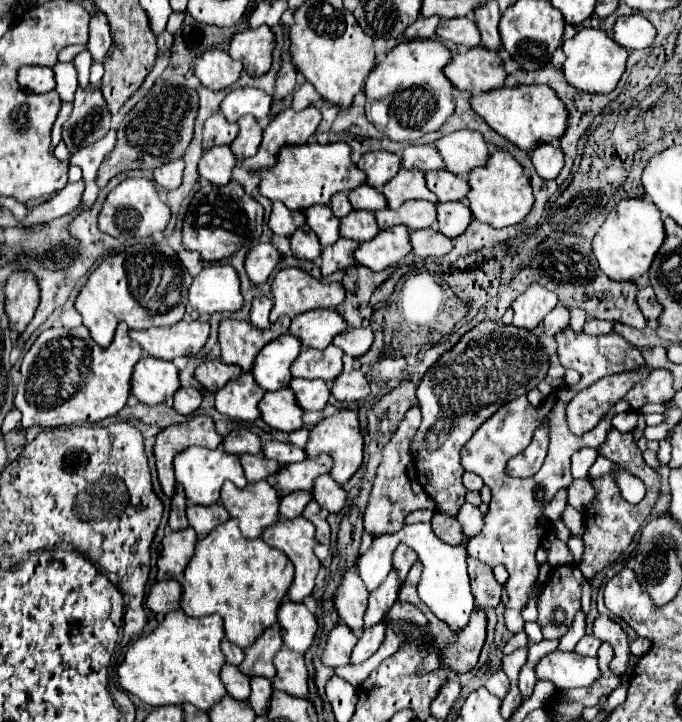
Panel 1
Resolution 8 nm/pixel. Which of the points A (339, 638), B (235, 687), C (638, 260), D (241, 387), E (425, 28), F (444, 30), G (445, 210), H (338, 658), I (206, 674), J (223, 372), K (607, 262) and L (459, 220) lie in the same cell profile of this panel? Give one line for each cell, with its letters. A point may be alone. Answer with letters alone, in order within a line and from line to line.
A H
B
C K
D
E
F
G L
I
J

